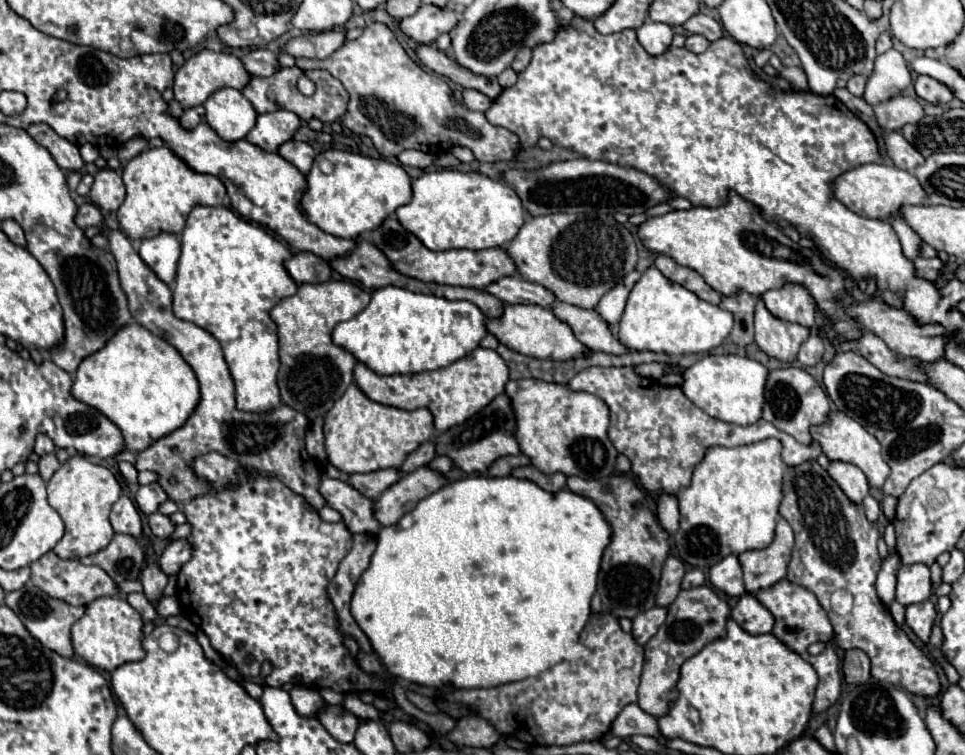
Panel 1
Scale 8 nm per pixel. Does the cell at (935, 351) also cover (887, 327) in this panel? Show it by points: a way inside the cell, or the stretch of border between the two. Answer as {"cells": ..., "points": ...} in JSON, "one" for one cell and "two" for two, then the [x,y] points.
{"cells":"one","points":[[922,346]]}

